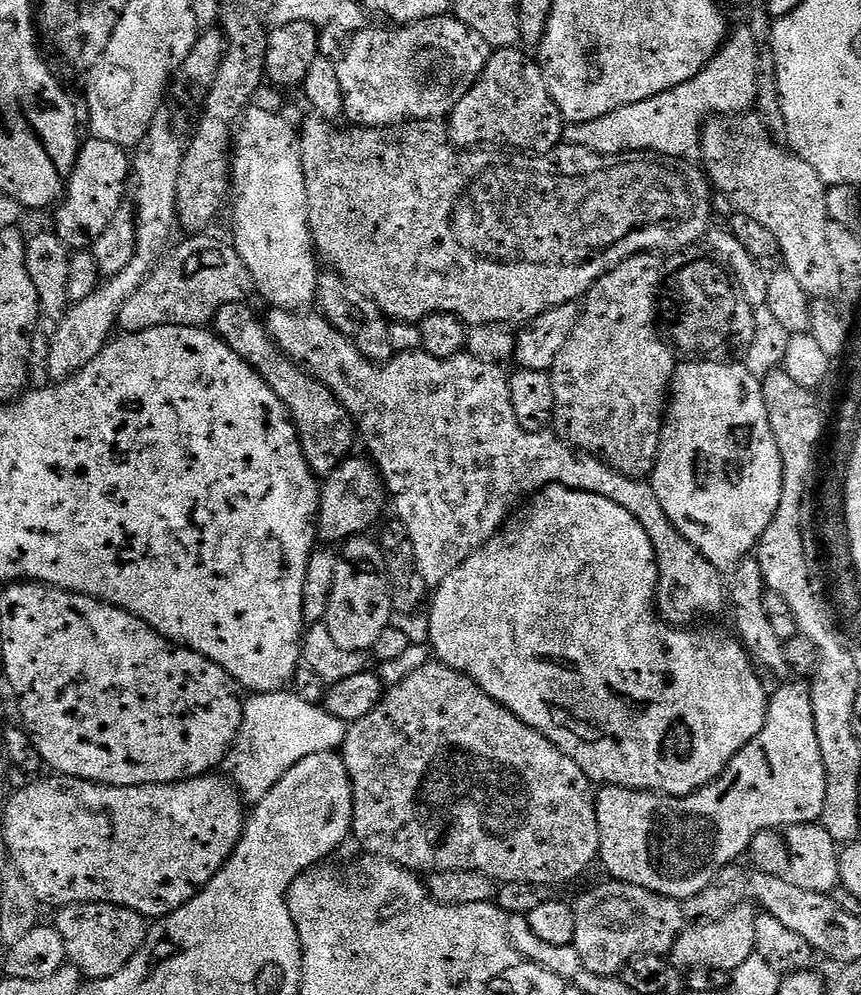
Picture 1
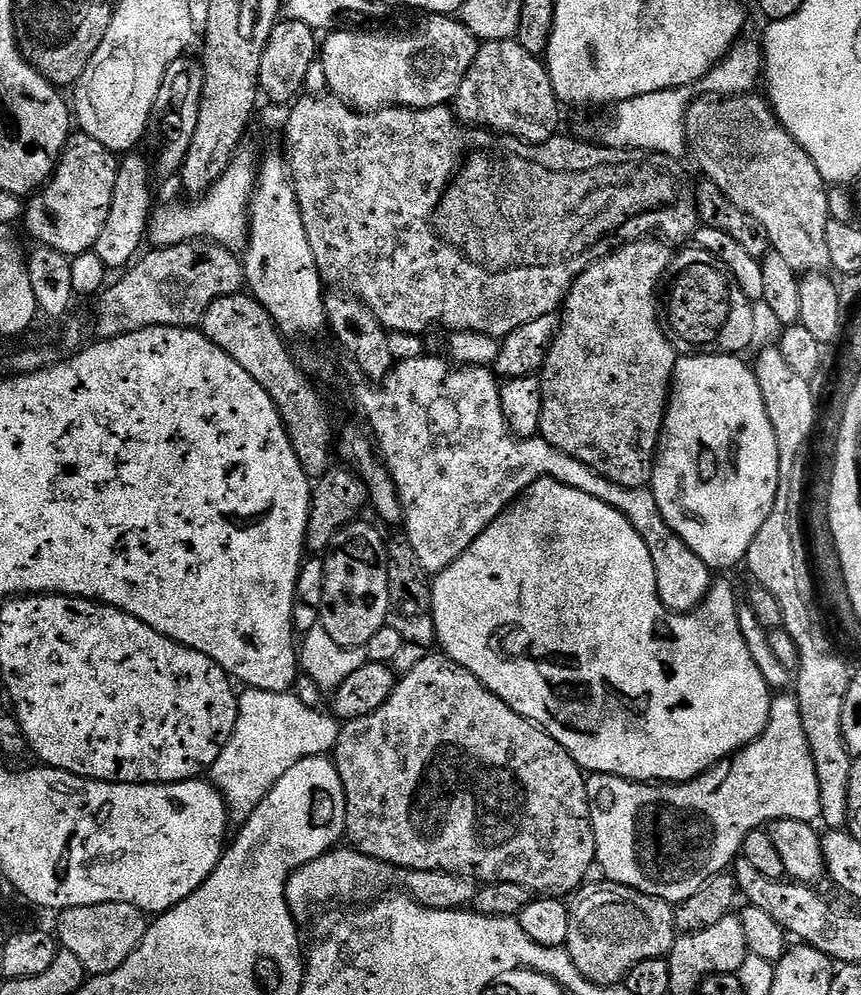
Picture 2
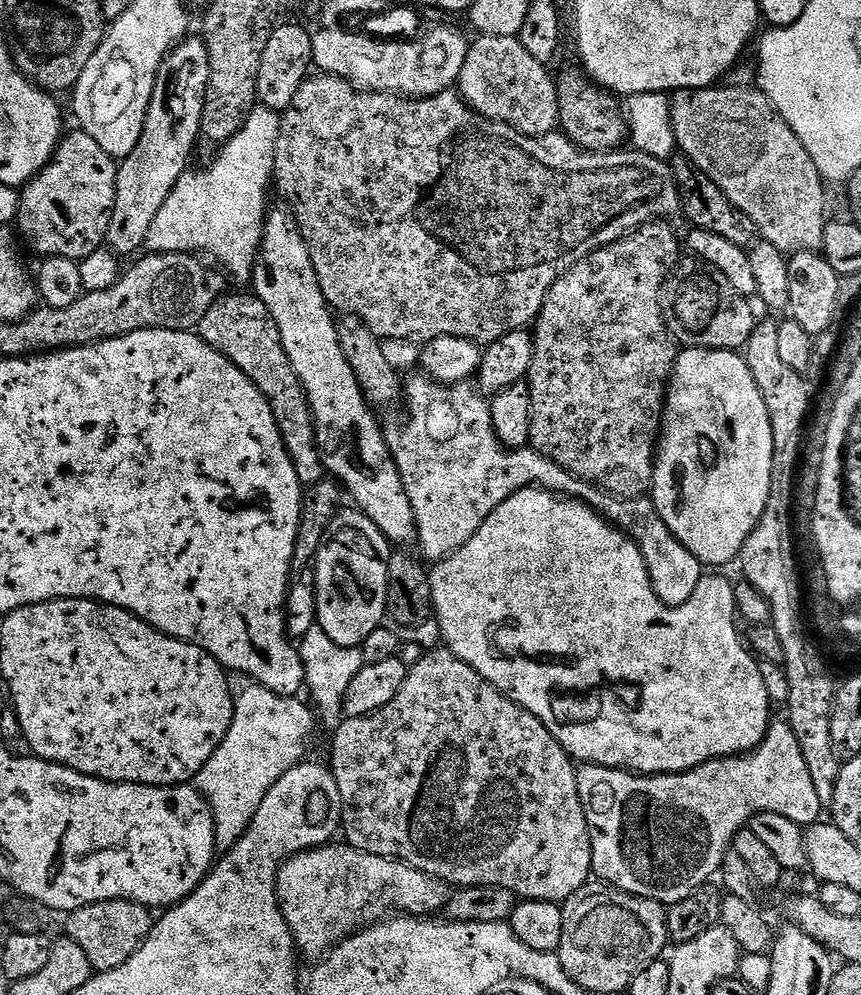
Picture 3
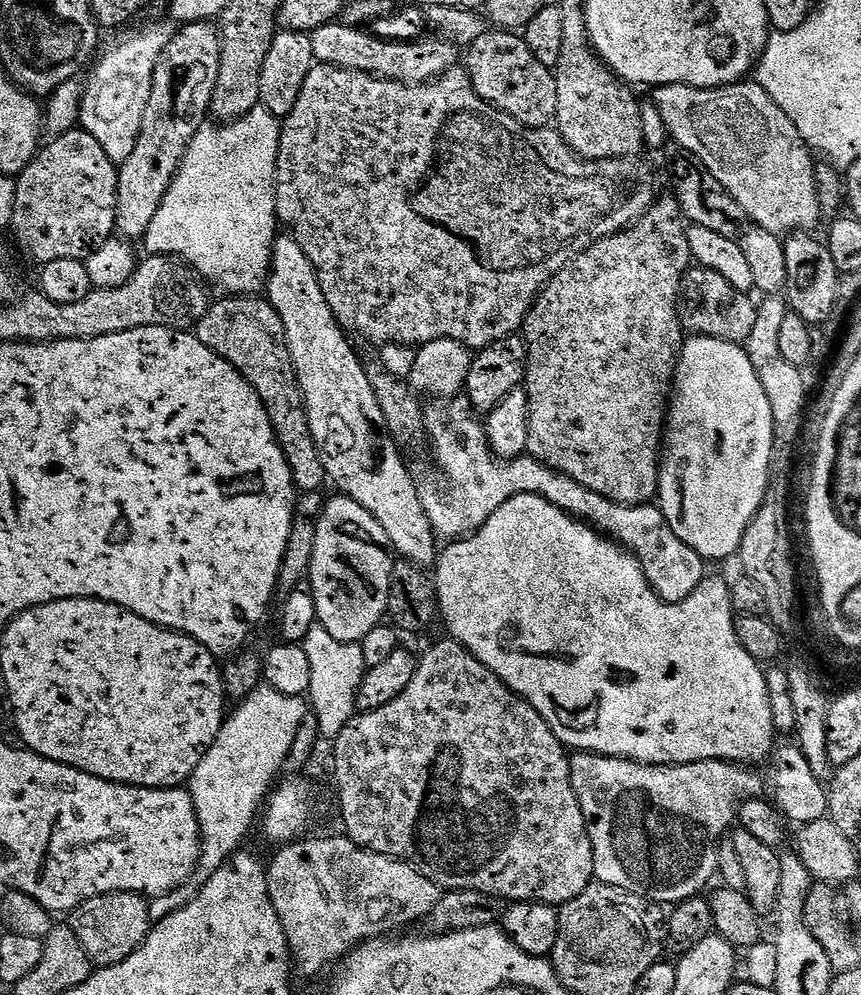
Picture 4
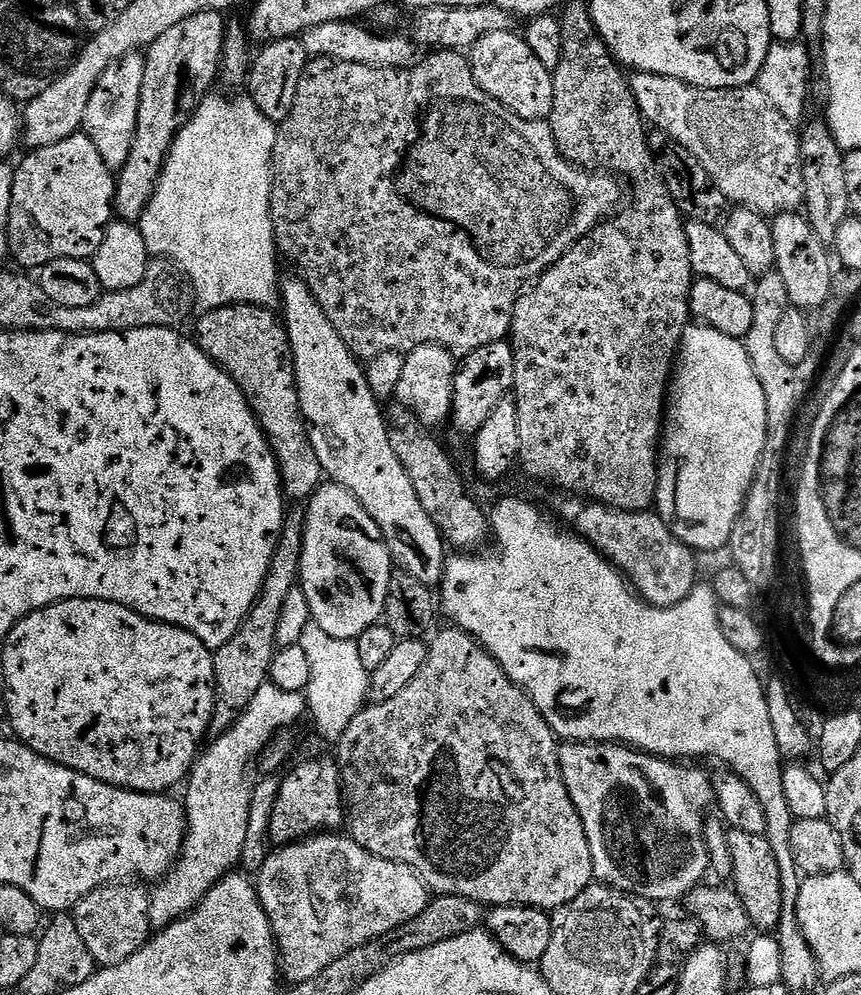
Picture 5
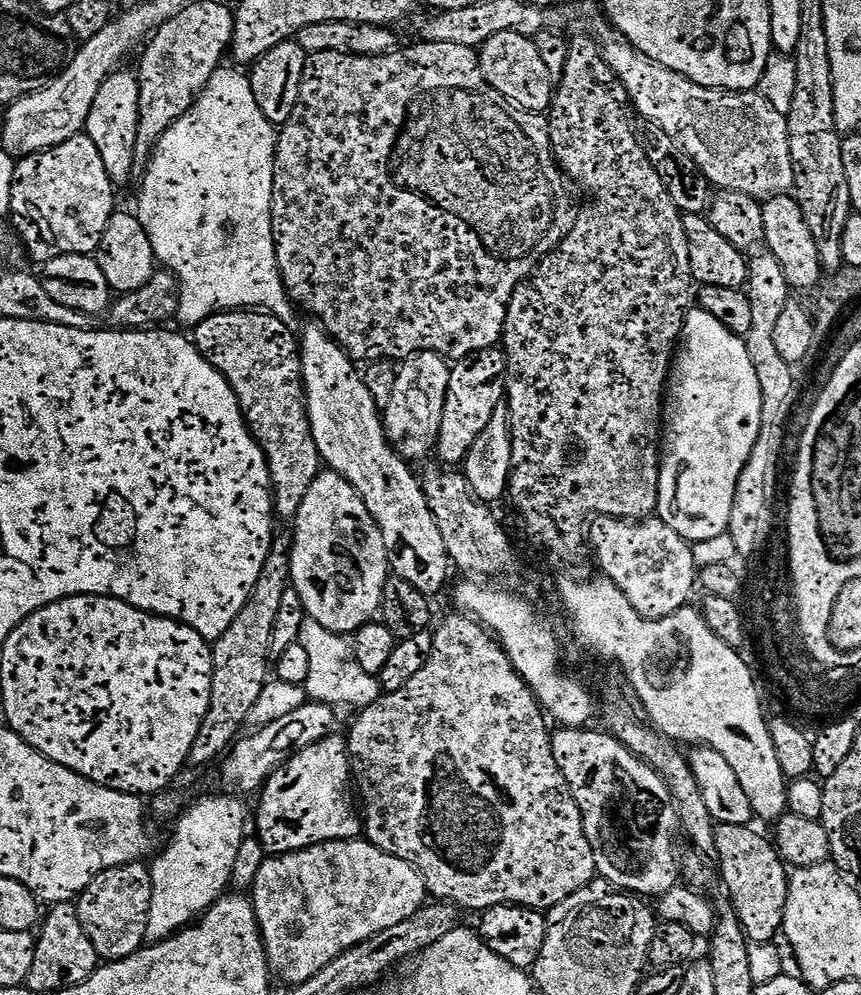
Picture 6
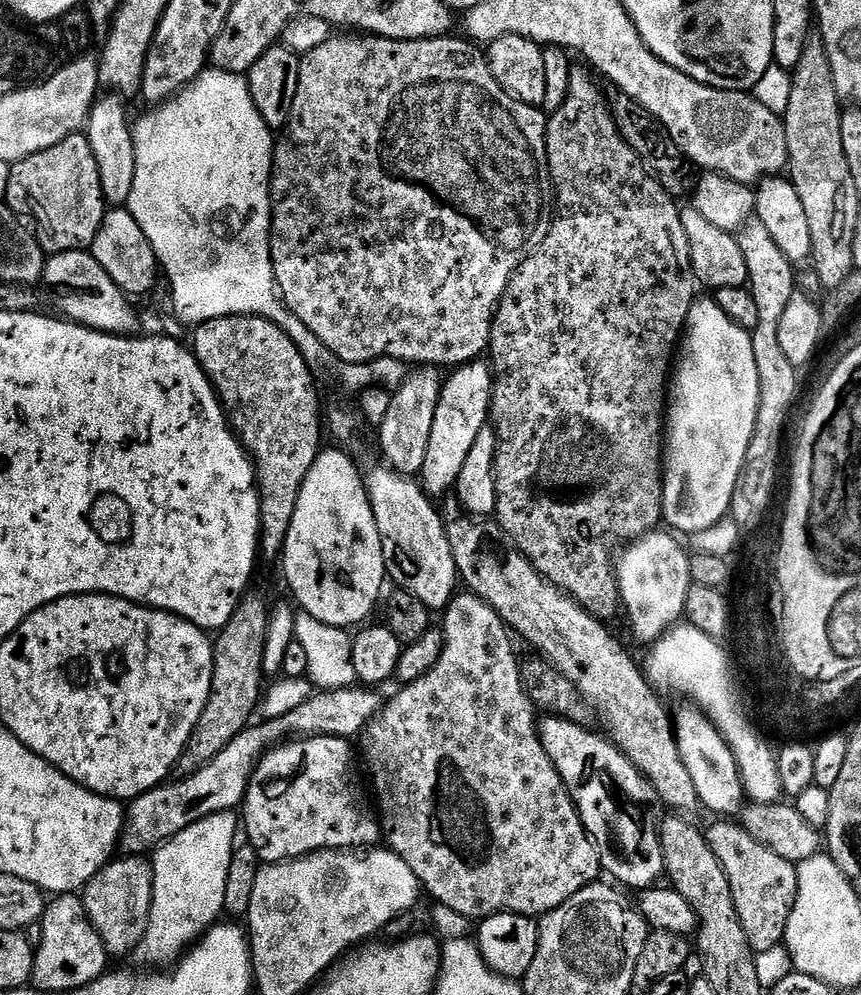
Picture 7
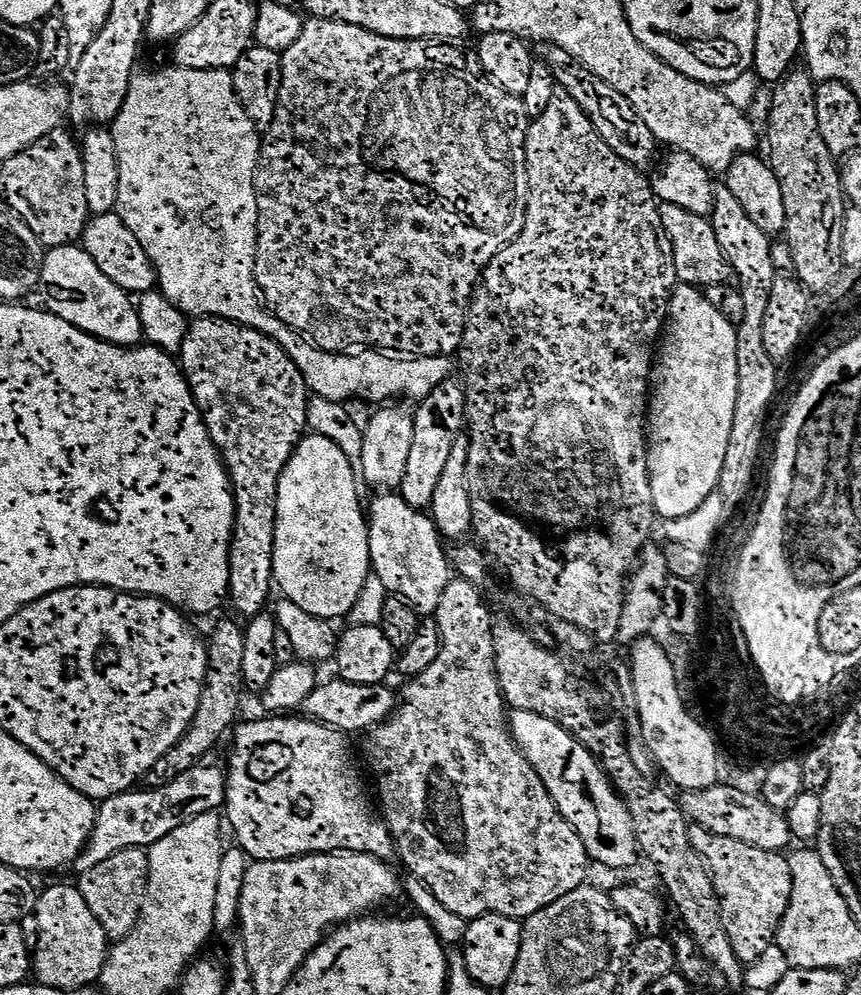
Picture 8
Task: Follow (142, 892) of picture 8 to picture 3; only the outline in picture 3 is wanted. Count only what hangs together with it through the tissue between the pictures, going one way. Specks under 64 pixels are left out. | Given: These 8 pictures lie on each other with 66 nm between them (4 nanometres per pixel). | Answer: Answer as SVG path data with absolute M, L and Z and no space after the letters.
M107 900L77 908L65 920L67 937L76 941L85 951L86 958L96 972L108 972L124 965L141 947L154 923L151 911L132 900Z

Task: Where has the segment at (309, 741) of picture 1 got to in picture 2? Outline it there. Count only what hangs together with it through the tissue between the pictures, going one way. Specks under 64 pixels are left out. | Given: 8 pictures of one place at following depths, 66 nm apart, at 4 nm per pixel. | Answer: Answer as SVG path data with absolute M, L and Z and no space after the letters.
M248 688L239 693L240 717L236 723L236 732L210 769L211 783L223 794L233 821L247 821L264 801L266 794L270 794L278 778L286 774L286 770L294 770L294 766L298 766L298 762L302 762L307 756L327 757L336 747L341 729L336 717L327 711L319 712L318 709L311 708L306 701L292 695L291 691L267 692L257 688Z

